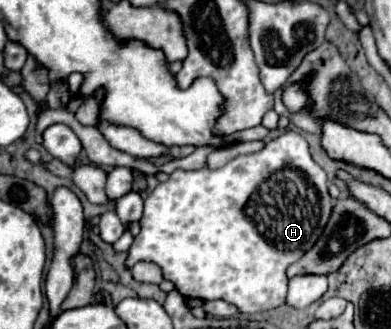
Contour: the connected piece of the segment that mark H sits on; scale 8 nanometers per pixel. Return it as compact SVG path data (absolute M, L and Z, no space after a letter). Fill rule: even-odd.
M286 131L284 135L272 139L266 143L266 147L258 153L250 153L250 155L238 155L236 159L232 159L230 163L226 163L220 169L198 169L198 171L174 171L170 175L168 181L160 183L144 201L144 215L140 219L140 233L134 237L134 243L128 251L128 259L126 259L126 269L132 269L138 261L152 261L156 265L160 265L164 279L170 279L176 289L190 299L224 299L232 305L238 307L240 313L260 313L260 311L268 311L274 307L280 307L286 302L289 279L286 275L288 265L296 263L314 243L316 239L322 235L326 223L328 223L328 215L332 215L332 199L328 195L328 179L324 169L314 163L314 159L310 157L308 151L308 143L302 135L294 133L294 131Z

